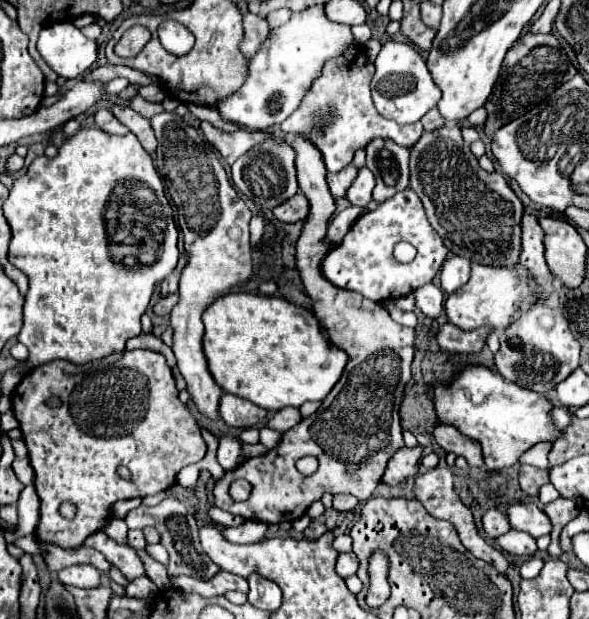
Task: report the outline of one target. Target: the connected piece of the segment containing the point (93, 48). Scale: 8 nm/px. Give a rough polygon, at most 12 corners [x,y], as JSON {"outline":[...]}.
{"outline":[[57,21],[37,49],[65,79],[97,59],[97,41],[73,23]]}

